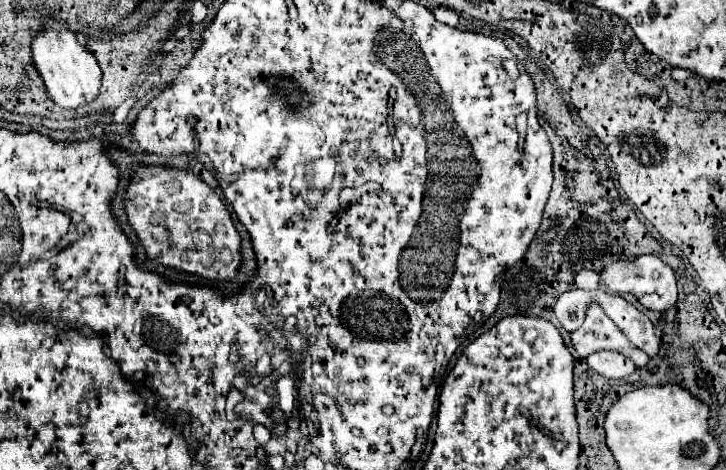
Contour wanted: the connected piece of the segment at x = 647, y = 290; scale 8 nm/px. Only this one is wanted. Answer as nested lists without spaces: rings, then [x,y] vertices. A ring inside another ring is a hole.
[[[652,254],[638,256],[638,260],[630,262],[630,264],[626,264],[622,260],[606,264],[602,268],[600,276],[602,276],[602,290],[604,292],[608,292],[608,294],[634,294],[642,302],[642,306],[648,308],[648,310],[666,312],[678,300],[676,278],[674,278],[672,268],[668,264],[664,264],[658,256],[652,256]]]

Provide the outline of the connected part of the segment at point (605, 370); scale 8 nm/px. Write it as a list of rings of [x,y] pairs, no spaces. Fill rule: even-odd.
[[[596,352],[588,356],[586,362],[604,378],[626,378],[636,370],[636,366],[628,358],[622,360],[622,356],[616,352]]]

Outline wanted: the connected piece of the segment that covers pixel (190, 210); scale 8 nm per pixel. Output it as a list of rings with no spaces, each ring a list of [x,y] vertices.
[[[138,166],[134,168],[132,182],[126,186],[124,208],[130,224],[134,226],[140,242],[146,248],[148,258],[152,258],[154,262],[184,272],[200,274],[202,278],[208,278],[212,282],[228,282],[236,276],[236,270],[240,266],[240,236],[218,194],[196,174],[174,168]]]

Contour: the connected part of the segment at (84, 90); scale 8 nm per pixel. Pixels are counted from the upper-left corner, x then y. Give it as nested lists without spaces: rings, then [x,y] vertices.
[[[44,16],[40,18],[40,26],[42,30],[36,32],[32,40],[32,58],[48,96],[62,108],[76,108],[94,100],[98,96],[102,70],[92,52],[78,42],[76,32],[72,32],[62,20]]]

